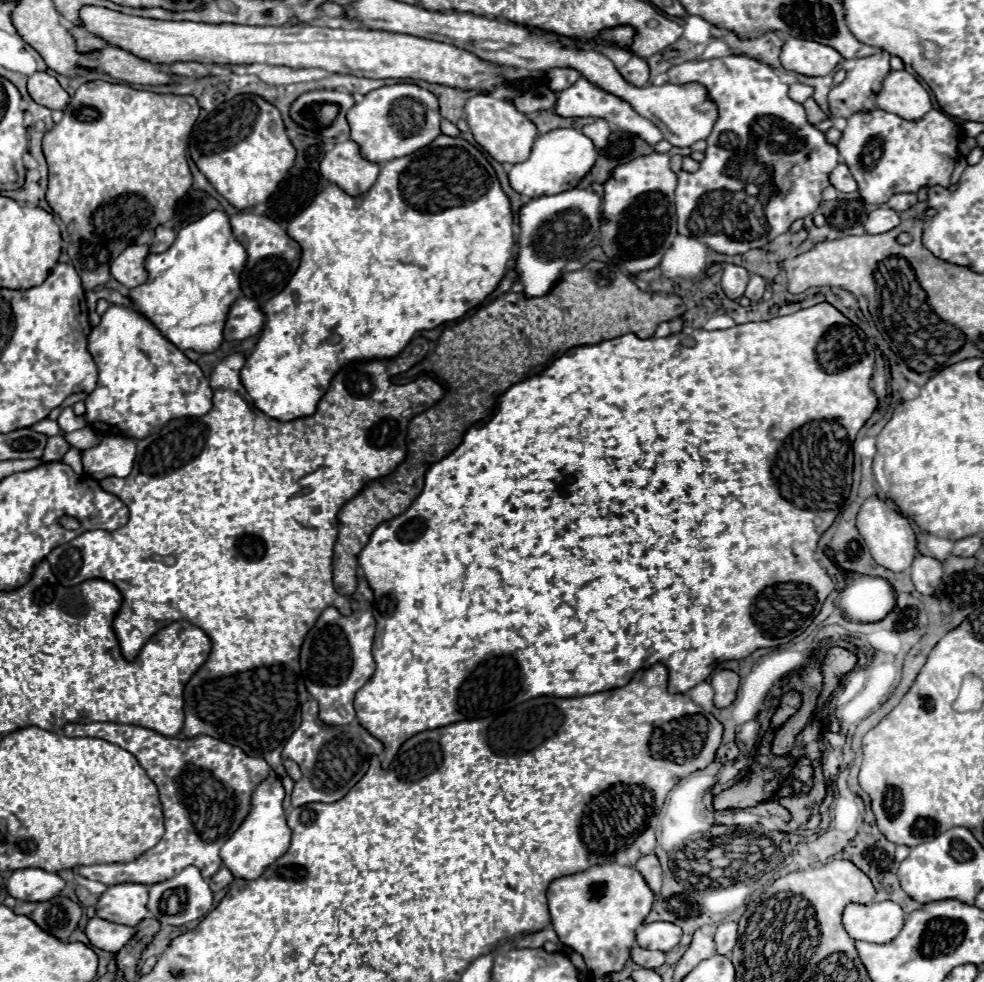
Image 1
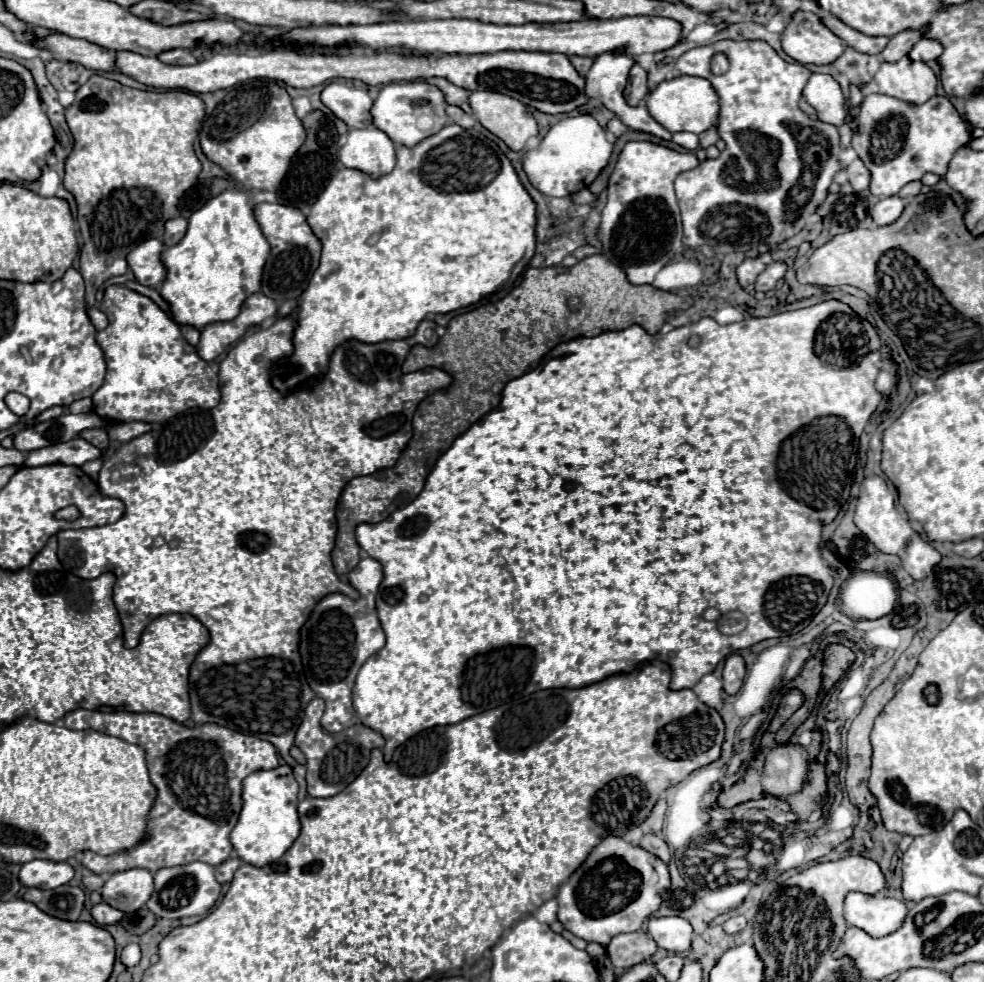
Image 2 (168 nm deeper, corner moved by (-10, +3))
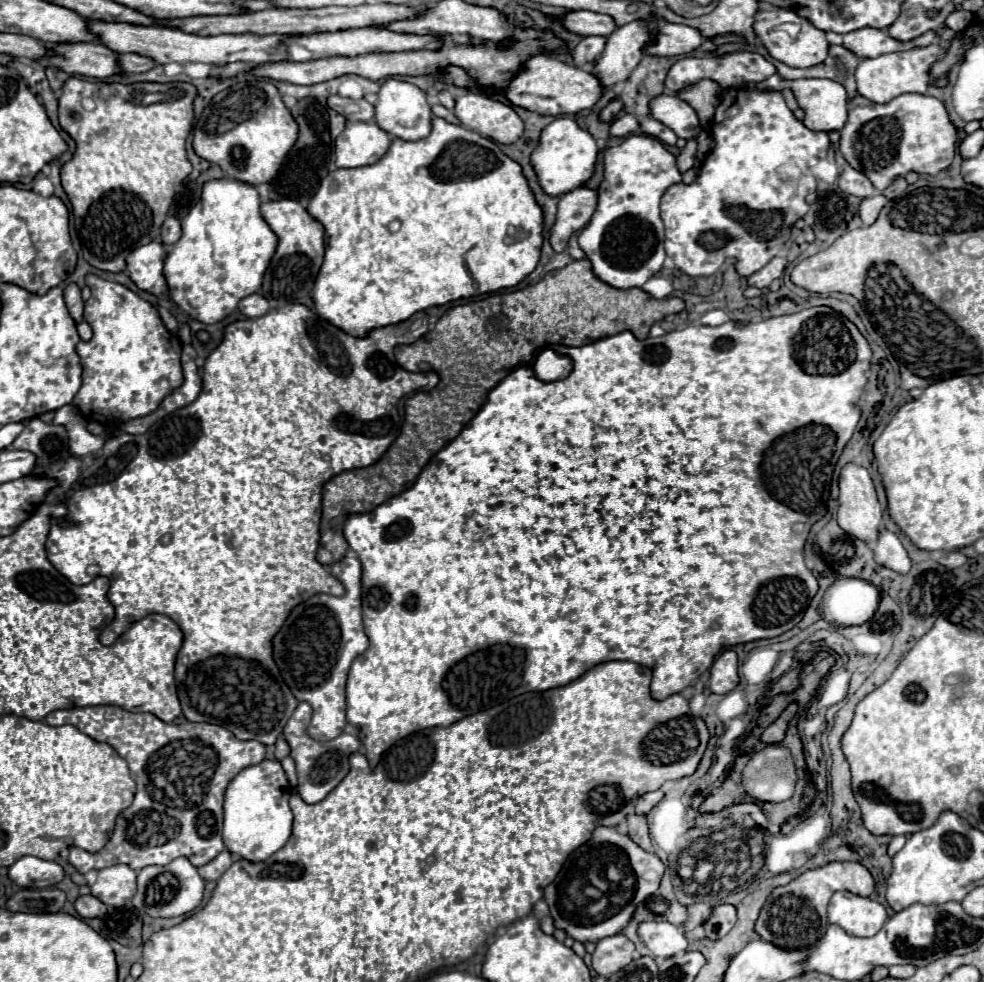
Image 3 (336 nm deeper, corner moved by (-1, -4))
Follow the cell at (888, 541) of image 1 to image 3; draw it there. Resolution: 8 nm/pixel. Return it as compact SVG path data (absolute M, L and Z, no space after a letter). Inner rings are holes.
M853 463L845 465L839 475L839 489L841 489L841 493L839 493L837 521L839 521L841 529L845 529L847 533L853 533L853 537L861 537L861 541L865 541L865 543L877 541L877 533L881 533L883 509L879 505L877 491L873 487L873 481L871 481L867 469L853 465Z

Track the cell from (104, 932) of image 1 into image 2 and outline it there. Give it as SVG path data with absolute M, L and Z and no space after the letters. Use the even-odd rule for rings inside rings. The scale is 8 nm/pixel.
M106 902L94 904L94 906L92 906L92 910L90 910L90 914L92 914L92 918L94 918L100 926L108 926L108 924L120 922L120 920L122 920L122 916L124 916L120 910L112 908L112 906L110 906L110 904L106 904Z

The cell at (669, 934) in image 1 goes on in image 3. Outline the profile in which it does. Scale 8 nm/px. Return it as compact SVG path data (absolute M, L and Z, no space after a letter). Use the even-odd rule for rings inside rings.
M665 921L639 923L637 933L643 939L643 943L651 949L651 953L657 957L673 957L687 949L687 939L685 939L683 931Z

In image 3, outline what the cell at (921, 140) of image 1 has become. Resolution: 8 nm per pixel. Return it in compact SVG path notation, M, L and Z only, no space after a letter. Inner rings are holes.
M905 93L885 105L871 103L857 95L849 101L849 119L841 129L839 151L847 163L865 173L875 189L887 189L897 177L915 171L919 175L937 175L947 169L955 155L957 131L949 121L943 103L929 95Z

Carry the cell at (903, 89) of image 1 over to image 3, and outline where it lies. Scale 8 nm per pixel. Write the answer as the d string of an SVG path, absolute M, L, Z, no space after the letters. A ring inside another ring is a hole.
M939 43L927 45L927 47L913 47L909 51L895 51L885 53L875 59L861 59L857 67L857 91L865 99L873 103L889 103L893 97L899 97L903 93L927 93L929 87L929 71L931 65L937 61L939 55Z

